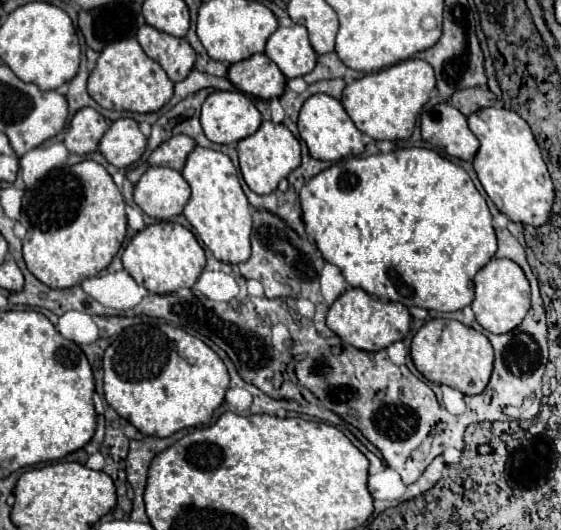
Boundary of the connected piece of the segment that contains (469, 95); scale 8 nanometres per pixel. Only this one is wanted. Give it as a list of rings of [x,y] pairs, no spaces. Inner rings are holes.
[[[466,88],[466,90],[458,90],[450,102],[464,114],[470,116],[472,112],[480,110],[480,108],[488,108],[496,104],[496,96],[490,90],[482,90],[482,88]]]

